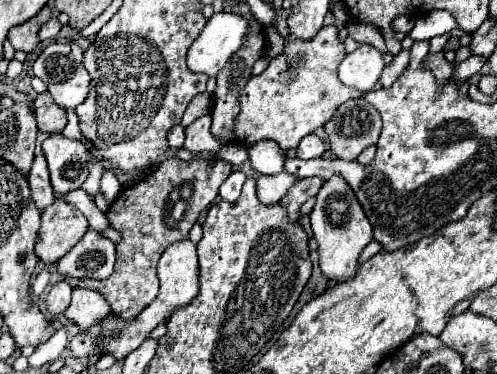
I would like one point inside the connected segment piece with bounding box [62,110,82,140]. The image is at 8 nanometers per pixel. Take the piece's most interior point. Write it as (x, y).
(71, 130)

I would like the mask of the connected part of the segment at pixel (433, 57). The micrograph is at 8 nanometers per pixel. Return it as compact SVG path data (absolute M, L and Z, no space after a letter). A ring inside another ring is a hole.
M440 52L440 54L428 54L428 56L424 58L424 66L436 76L436 80L438 80L440 84L444 84L444 82L450 80L450 74L452 74L450 62L444 58L442 52Z

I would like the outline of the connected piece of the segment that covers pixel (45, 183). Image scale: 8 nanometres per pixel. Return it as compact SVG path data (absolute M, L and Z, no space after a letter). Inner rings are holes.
M38 154L34 158L28 180L30 180L30 188L32 188L32 198L34 198L34 202L40 210L44 210L46 206L50 206L56 200L54 190L50 186L52 182L50 182L50 176L48 176L48 166L46 166L44 154Z

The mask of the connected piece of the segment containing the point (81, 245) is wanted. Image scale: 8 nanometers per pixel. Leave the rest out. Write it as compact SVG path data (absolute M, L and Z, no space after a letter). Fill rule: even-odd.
M88 228L84 238L72 246L72 250L60 258L58 272L64 278L94 278L104 280L114 272L116 246L100 232Z

